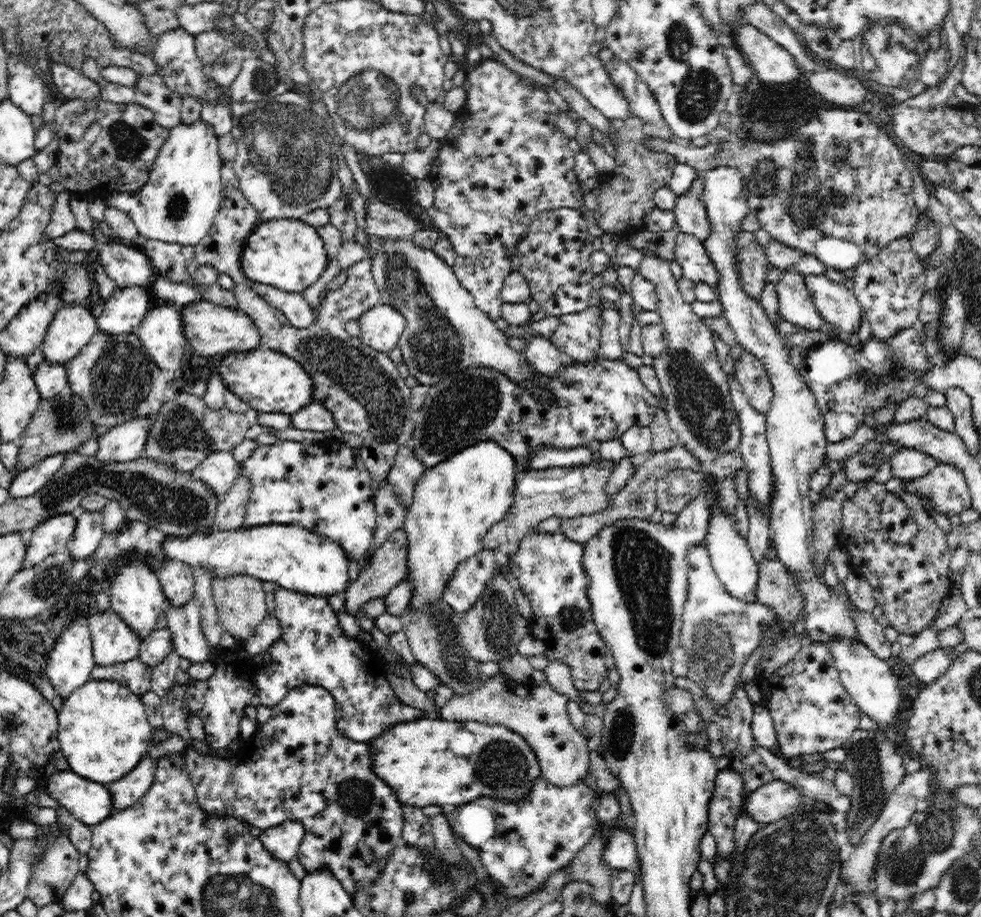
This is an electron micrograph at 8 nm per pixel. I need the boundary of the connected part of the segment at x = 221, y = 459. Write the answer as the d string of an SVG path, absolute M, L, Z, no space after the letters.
M216 452L209 453L208 458L199 468L195 471L194 476L201 480L204 484L209 486L209 489L217 496L219 501L221 496L226 494L227 490L230 490L230 486L235 483L235 480L241 475L241 466L234 458L230 452Z

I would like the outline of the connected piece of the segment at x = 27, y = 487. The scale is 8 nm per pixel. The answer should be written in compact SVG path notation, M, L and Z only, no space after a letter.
M66 453L53 454L39 460L30 468L17 472L9 488L10 496L26 498L36 494L37 490L58 473L67 456Z

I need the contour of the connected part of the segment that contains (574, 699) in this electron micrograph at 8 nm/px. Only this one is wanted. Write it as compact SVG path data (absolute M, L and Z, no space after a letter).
M549 662L544 666L543 673L547 682L558 694L563 694L569 701L566 703L566 710L570 716L586 716L578 708L577 702L583 700L579 695L579 690L573 685L569 669L561 662Z

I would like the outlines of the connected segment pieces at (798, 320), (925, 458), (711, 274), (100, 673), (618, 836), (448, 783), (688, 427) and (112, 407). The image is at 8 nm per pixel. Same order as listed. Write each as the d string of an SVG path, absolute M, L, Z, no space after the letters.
M794 268L785 271L786 274L776 284L779 316L793 326L808 331L820 330L825 320L818 313L808 288L804 287L804 276Z
M900 447L889 460L891 460L893 476L903 478L905 481L922 478L939 464L933 456L910 447Z
M678 233L673 246L674 260L680 264L682 277L695 283L706 282L716 288L718 273L710 257L708 257L703 242L693 234Z
M140 657L133 658L114 666L95 666L92 669L90 678L118 681L121 685L127 686L139 697L151 692L153 666L140 660Z
M610 830L604 848L604 861L612 869L633 870L637 855L635 838L626 831Z
M424 715L423 718L414 719L404 722L399 722L398 724L392 725L390 728L383 730L383 733L378 734L376 738L366 742L368 744L368 751L372 751L372 771L374 775L384 783L384 785L392 789L392 793L395 794L396 801L402 805L402 808L406 806L414 807L426 807L430 805L437 805L443 807L446 805L455 805L456 807L460 805L467 805L476 798L481 798L483 796L492 796L493 798L502 798L503 800L508 800L509 802L516 802L516 800L524 800L528 793L528 790L532 788L532 780L536 780L538 776L542 775L540 767L538 767L538 761L536 761L536 755L532 753L528 744L524 742L524 739L518 737L515 732L508 730L502 725L489 725L488 723L480 722L448 722L444 719L436 718L432 719L429 716Z
M648 247L641 248L639 251L642 258L637 268L641 276L656 288L659 303L657 312L666 333L666 349L654 358L652 366L660 381L661 391L666 395L668 422L672 430L678 435L680 444L686 447L692 456L698 458L700 463L716 462L720 456L739 448L741 432L738 413L732 407L727 374L717 359L716 348L714 347L714 341L712 341L712 332L703 318L692 313L691 304L684 301L676 286L676 280L672 276L672 270L670 270L671 261L663 258L662 254L656 254Z
M97 331L89 344L86 344L64 367L70 394L78 397L84 403L85 414L91 422L91 436L94 439L102 438L110 429L116 428L124 422L130 422L134 418L154 418L160 406L167 402L166 386L169 383L168 378L154 364L136 334L106 335L106 333Z

